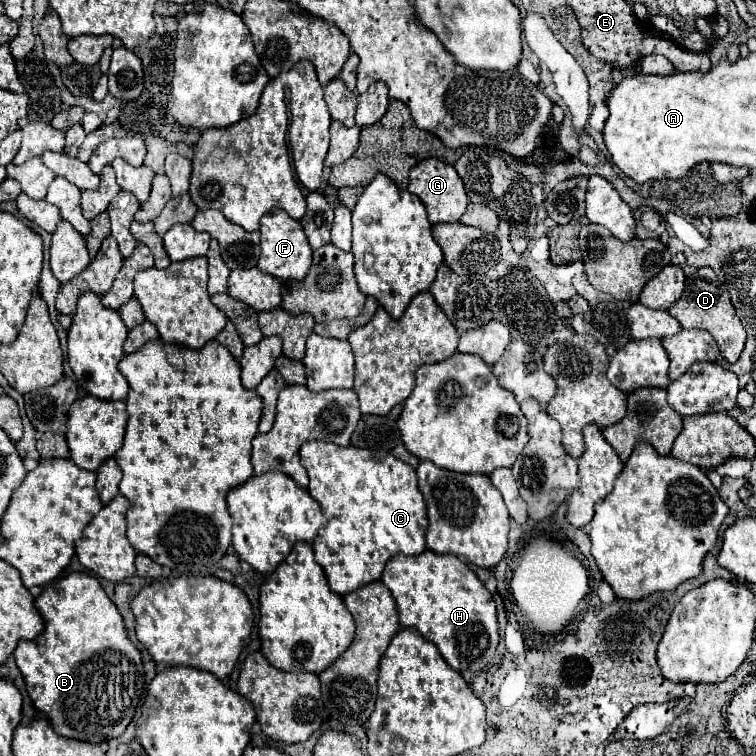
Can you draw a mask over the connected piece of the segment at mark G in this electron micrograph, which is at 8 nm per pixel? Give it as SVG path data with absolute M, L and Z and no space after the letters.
M426 158L410 170L408 190L424 202L424 206L428 210L428 220L432 224L458 222L460 216L466 212L466 206L468 206L468 196L466 196L462 178L456 174L456 170L450 164L444 164L436 158Z

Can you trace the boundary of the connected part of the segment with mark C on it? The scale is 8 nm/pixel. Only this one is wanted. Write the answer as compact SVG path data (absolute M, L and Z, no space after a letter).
M306 442L300 448L302 466L308 472L310 496L320 504L328 524L316 536L312 548L316 562L324 568L332 592L344 596L370 582L380 580L384 564L394 556L416 556L426 550L428 514L422 492L416 486L416 472L406 462L400 462L382 450L364 450L354 446L336 446L330 442Z

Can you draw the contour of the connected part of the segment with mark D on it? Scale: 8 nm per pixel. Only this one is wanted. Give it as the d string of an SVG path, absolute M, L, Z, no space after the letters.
M700 268L690 278L686 278L686 288L684 288L682 298L668 312L682 324L682 328L702 328L702 330L710 332L714 336L714 340L718 342L722 356L730 364L734 364L740 358L740 354L744 350L746 332L730 302L726 284L720 282L710 268Z

